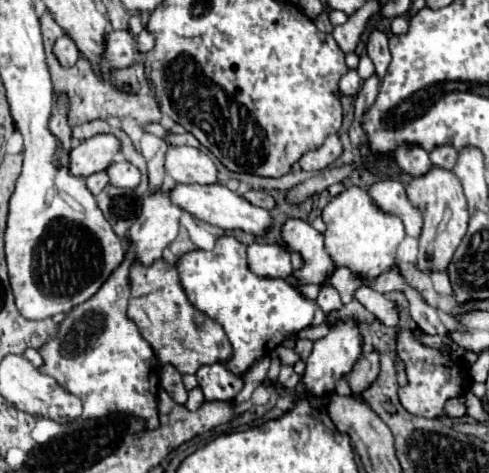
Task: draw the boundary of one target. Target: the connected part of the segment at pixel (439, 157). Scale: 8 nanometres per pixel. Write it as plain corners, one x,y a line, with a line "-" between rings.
440,145
430,151
430,161
438,167
452,169
456,163
456,149
452,145

